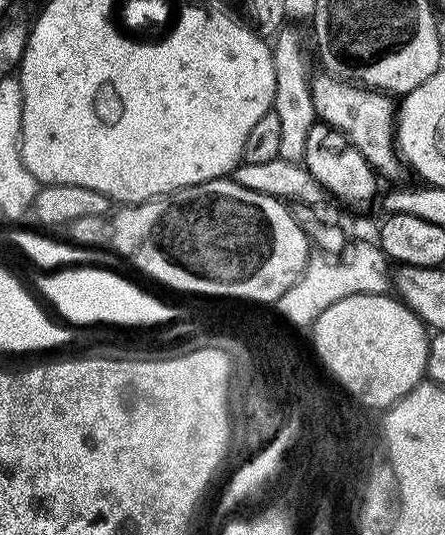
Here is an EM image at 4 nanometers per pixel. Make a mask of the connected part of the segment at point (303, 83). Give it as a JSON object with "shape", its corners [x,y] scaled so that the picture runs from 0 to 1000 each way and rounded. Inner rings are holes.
{"shape":[[[649,49],[636,50],[613,69],[611,95],[620,123],[620,183],[611,206],[629,221],[629,293],[636,299],[670,303],[683,288],[683,265],[692,265],[692,243],[701,243],[715,224],[710,206],[701,198],[697,112],[679,92],[676,64]]]}

